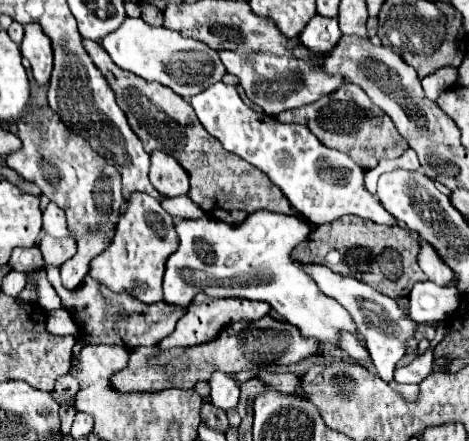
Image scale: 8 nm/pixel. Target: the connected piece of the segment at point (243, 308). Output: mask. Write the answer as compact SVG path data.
M207 294L195 296L193 304L187 306L187 314L177 322L175 330L161 340L159 348L161 350L173 350L173 348L189 348L195 344L203 344L203 342L211 342L215 340L215 336L219 336L221 328L237 322L237 320L259 320L263 316L267 316L271 310L271 306L267 302L257 302L257 300L247 300L247 298L213 298Z

